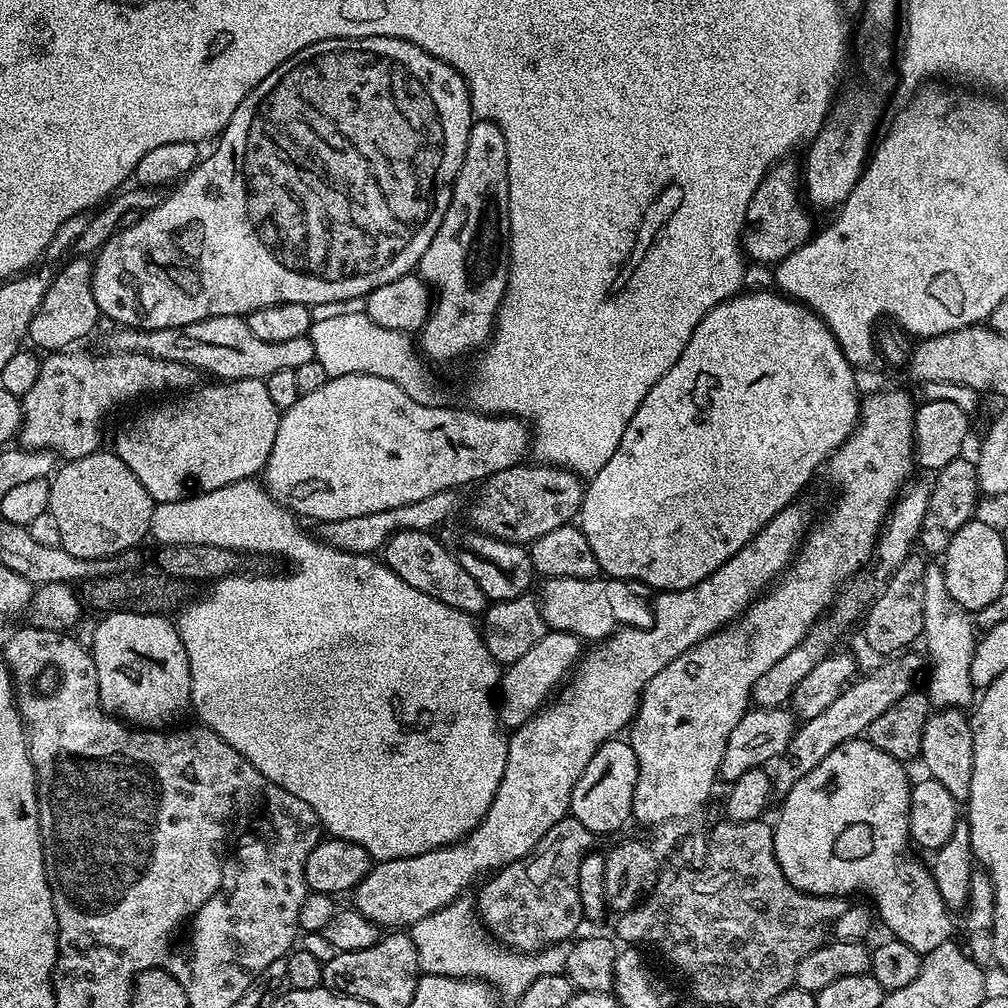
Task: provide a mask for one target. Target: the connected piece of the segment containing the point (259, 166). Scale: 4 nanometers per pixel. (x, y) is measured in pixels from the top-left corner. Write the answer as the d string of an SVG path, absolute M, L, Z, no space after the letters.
M367 36L365 40L323 40L322 42L314 42L314 46L306 46L306 50L298 50L298 54L294 54L294 58L286 58L286 62L282 62L282 66L278 66L278 70L274 70L269 76L262 78L262 82L258 82L258 86L254 86L254 90L242 102L242 106L238 106L238 110L234 110L234 118L230 118L230 122L224 127L224 131L220 133L215 141L215 144L217 143L216 149L209 156L207 153L197 163L196 167L165 195L161 204L154 206L154 210L143 213L141 221L135 223L134 226L114 233L102 245L99 252L95 253L92 266L92 289L94 290L94 302L98 302L98 310L101 317L108 319L109 316L116 323L116 326L125 328L138 328L141 330L150 328L181 328L187 324L202 322L206 318L214 318L215 316L247 317L249 312L262 310L262 306L274 306L282 302L298 302L299 304L317 306L316 304L336 304L339 300L357 299L356 301L359 301L378 286L382 286L386 282L394 282L394 278L399 276L409 275L419 265L422 254L426 254L426 250L430 246L430 242L446 214L446 206L452 197L452 184L456 180L458 170L462 166L462 158L466 154L466 138L470 138L470 130L473 123L474 113L472 111L472 103L470 102L470 94L468 93L468 84L460 77L458 70L454 70L446 62L434 58L434 54L414 46L414 42L403 40L402 38Z

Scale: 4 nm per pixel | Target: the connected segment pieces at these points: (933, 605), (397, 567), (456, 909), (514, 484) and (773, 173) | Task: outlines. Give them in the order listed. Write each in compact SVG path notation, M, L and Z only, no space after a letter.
M929 563L926 570L925 589L922 640L923 643L928 643L928 656L932 659L932 673L929 674L928 685L926 685L928 703L936 710L941 708L967 709L967 704L969 703L969 707L974 700L974 689L970 678L970 658L974 658L978 639L973 617L967 608L958 606L958 602L950 598L950 590L946 590L944 570L939 563Z
M402 529L393 533L382 548L382 559L393 572L406 582L406 586L414 586L414 590L422 590L422 594L430 594L430 598L438 598L438 602L446 602L454 610L462 610L469 614L483 613L489 600L482 594L482 586L470 578L466 566L462 566L459 555L447 552L431 531L422 529Z
M468 898L458 899L422 918L412 925L410 935L418 950L418 962L425 973L483 980L503 999L505 996L511 1002L519 1000L540 975L558 975L564 970L566 952L563 947L553 946L539 952L518 952L501 944L480 923L473 901Z
M521 462L512 468L495 472L479 481L480 496L476 496L467 505L468 520L473 524L477 533L493 536L511 544L530 546L542 534L550 534L550 530L558 530L558 526L571 524L577 519L580 503L584 497L585 481L572 472L569 468L554 468L551 464L543 462Z
M792 162L776 164L764 175L758 190L754 190L754 198L750 198L750 206L744 215L742 251L745 257L752 259L753 256L760 264L779 264L796 248L801 248L814 234L813 213L802 199L802 184L798 179L797 165L795 168L788 163Z

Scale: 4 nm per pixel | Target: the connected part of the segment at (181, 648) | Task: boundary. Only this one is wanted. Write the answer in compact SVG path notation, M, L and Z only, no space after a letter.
M109 612L103 617L104 620L96 628L96 633L92 636L90 651L94 670L98 674L98 694L100 695L100 705L109 716L115 716L129 725L140 730L164 730L175 716L180 716L184 711L189 711L192 702L192 691L190 690L190 662L186 658L186 646L180 637L180 631L175 623L168 616L155 616L154 614L126 614L125 612Z

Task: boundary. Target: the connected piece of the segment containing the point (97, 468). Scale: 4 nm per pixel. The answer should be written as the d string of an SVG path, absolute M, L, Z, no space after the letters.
M101 450L91 452L77 460L69 460L57 467L49 483L49 502L47 515L56 523L60 535L59 547L66 549L74 558L87 560L106 560L119 557L119 552L128 552L135 544L149 539L152 531L152 495L138 482L134 470L116 456L115 451Z

